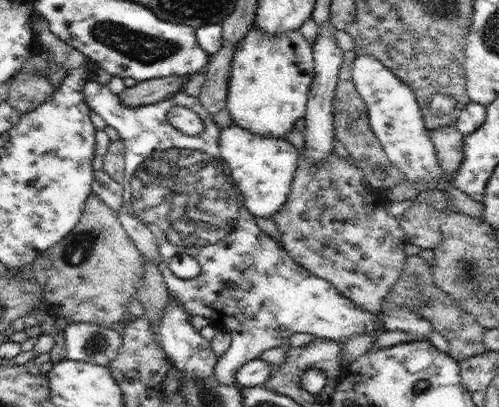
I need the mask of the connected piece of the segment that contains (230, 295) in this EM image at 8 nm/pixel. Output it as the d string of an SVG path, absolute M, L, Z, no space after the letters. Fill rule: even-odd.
M88 79L83 87L83 96L88 104L90 109L94 110L107 125L110 125L116 129L120 140L125 145L125 178L123 181L123 207L137 219L140 220L140 223L148 228L148 231L151 231L153 235L157 238L157 246L161 255L161 261L159 263L159 268L162 270L162 275L164 278L164 283L167 285L167 290L170 293L170 298L178 300L185 308L186 311L192 315L202 315L212 321L213 326L216 329L226 329L230 319L238 319L240 323L240 329L242 331L240 335L233 335L231 341L230 350L226 354L220 357L217 360L215 366L215 375L216 379L220 384L224 386L234 386L236 385L236 371L240 370L242 365L246 364L248 361L260 358L263 351L270 349L271 347L284 346L284 343L287 343L287 339L296 332L304 332L312 334L316 337L323 337L326 339L332 339L334 341L341 340L344 342L348 338L353 338L354 336L362 335L363 333L373 333L381 327L379 324L379 313L365 311L364 308L358 307L352 300L349 300L347 297L344 297L329 281L310 273L305 267L302 267L299 263L296 263L291 257L290 254L282 247L280 242L272 239L267 233L264 233L259 228L259 225L256 223L256 218L248 211L248 208L241 201L239 188L230 180L230 174L227 172L225 161L221 158L219 139L221 134L221 127L216 124L214 119L211 117L211 113L201 104L199 97L193 97L184 91L176 92L173 96L170 96L162 101L159 101L155 104L128 107L125 106L118 94L112 93L106 84L100 84L95 79ZM172 106L186 106L190 109L193 109L203 121L205 125L205 130L199 135L186 135L181 131L178 131L173 125L170 125L167 115L168 111L172 109ZM188 253L194 255L194 257L200 262L201 272L194 279L180 279L172 273L172 270L169 267L169 261L171 257L175 255ZM227 283L233 283L233 286L229 288Z

